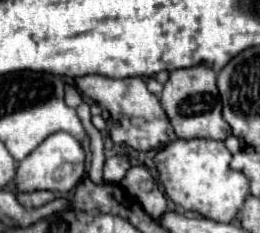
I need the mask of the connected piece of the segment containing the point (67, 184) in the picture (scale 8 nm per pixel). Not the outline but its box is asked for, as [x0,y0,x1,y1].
[17,131,85,193]

